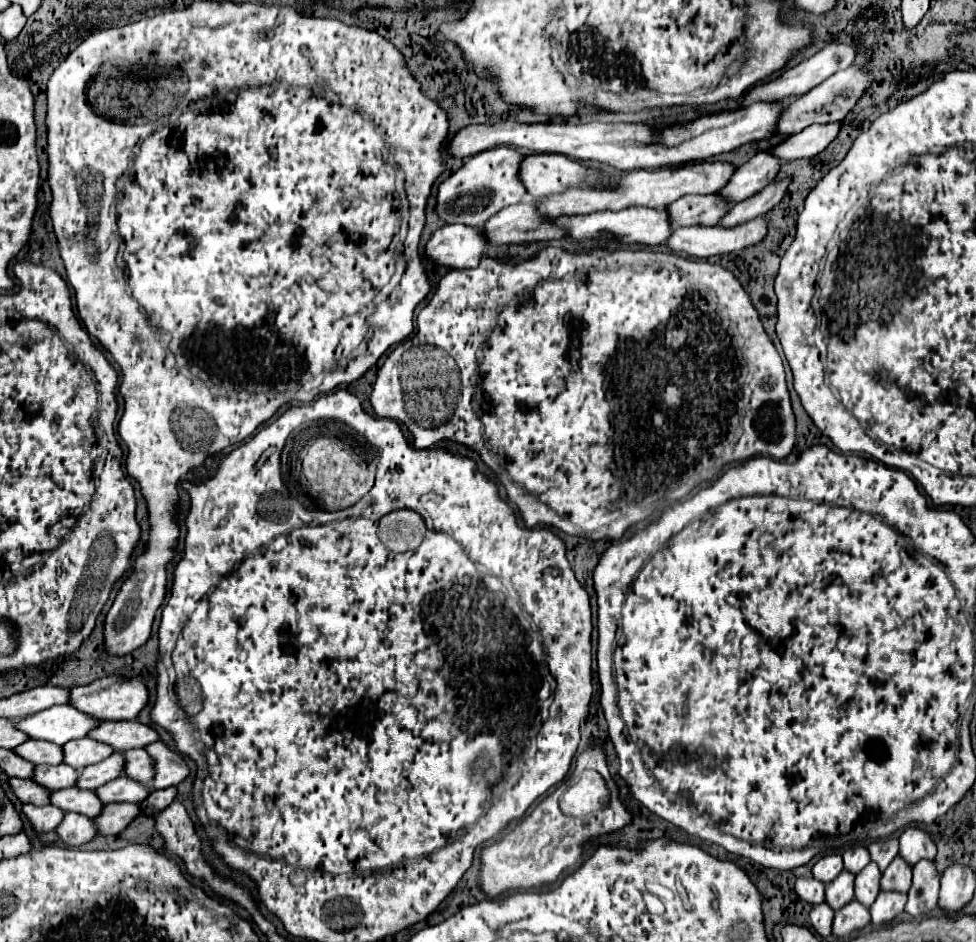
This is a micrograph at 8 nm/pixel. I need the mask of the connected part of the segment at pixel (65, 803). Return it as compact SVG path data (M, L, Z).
M75 786L73 788L61 788L61 792L53 792L51 804L59 806L67 812L87 814L91 818L97 818L101 814L101 808L105 806L105 804L101 804L101 800L95 792L81 790L81 788L75 788Z

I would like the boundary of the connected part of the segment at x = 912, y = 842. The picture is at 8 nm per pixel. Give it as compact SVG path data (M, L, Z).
M915 826L905 828L905 832L899 836L899 854L909 862L917 864L923 858L933 860L937 854L937 846L931 840L931 836Z

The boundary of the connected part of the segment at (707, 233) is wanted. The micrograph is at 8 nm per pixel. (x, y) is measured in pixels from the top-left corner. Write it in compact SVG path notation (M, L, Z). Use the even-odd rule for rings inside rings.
M759 216L755 220L749 220L745 224L733 226L733 228L723 228L723 226L689 226L689 228L675 228L671 238L665 242L673 252L685 254L691 258L709 258L717 254L729 254L729 252L739 252L747 246L755 246L763 242L767 236L767 216Z

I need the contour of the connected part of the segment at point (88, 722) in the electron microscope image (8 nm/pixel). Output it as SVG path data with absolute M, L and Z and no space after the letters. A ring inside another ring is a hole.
M53 706L39 714L27 716L17 722L17 728L35 740L49 740L53 744L67 744L75 738L85 738L101 720L85 716L81 710L67 706Z

